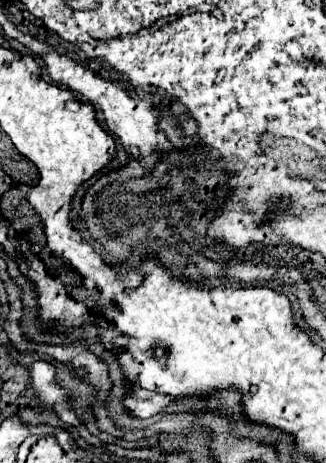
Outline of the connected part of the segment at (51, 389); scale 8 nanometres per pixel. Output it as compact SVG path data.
M36 360L30 366L30 376L32 376L32 386L36 394L42 398L42 402L48 404L48 408L54 408L66 424L79 426L79 436L84 438L89 445L97 446L97 438L89 433L80 421L78 412L72 408L72 402L68 400L70 396L68 390L58 382L56 368L46 360Z

